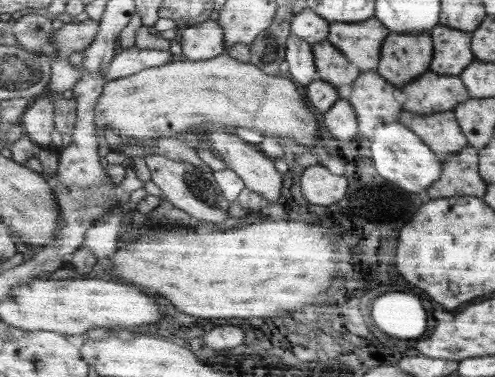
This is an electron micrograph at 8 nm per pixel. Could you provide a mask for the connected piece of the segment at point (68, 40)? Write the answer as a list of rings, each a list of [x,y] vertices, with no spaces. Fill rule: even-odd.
[[[89,18],[81,22],[66,23],[53,35],[53,42],[60,55],[84,51],[99,34],[99,20]]]

